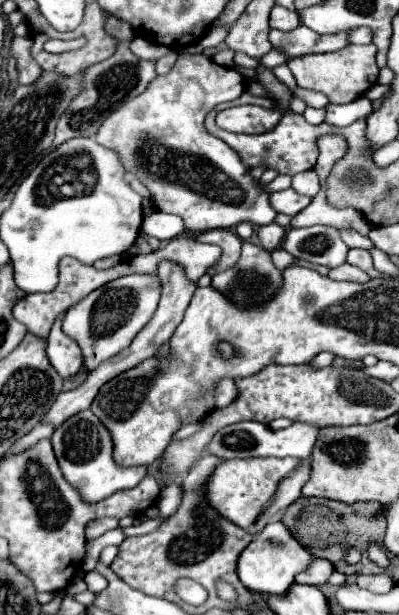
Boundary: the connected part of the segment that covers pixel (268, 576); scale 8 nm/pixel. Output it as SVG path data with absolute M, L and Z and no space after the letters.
M271 522L239 554L237 576L253 592L259 592L259 594L263 594L263 592L283 594L293 584L295 574L309 566L311 558L313 556L303 550L303 546L289 534L289 530L281 522Z

